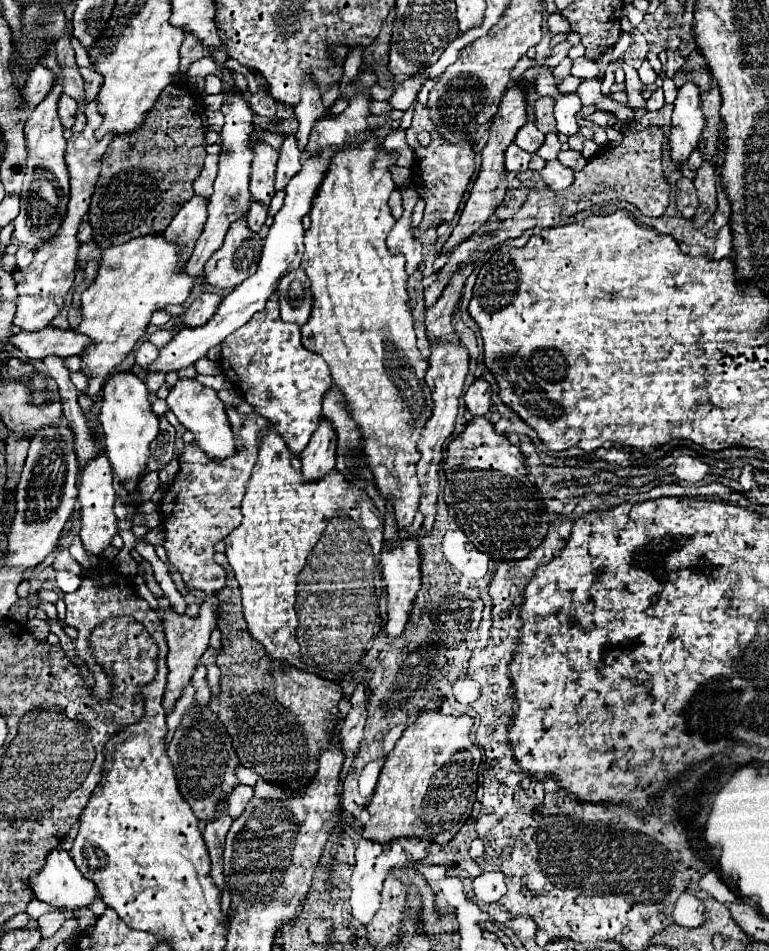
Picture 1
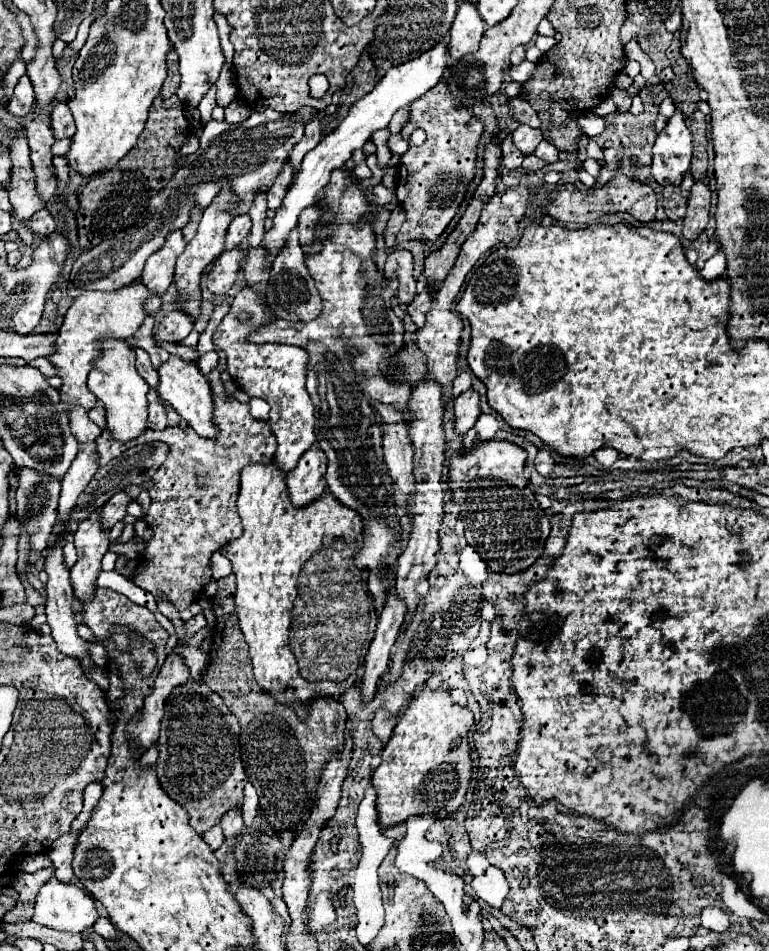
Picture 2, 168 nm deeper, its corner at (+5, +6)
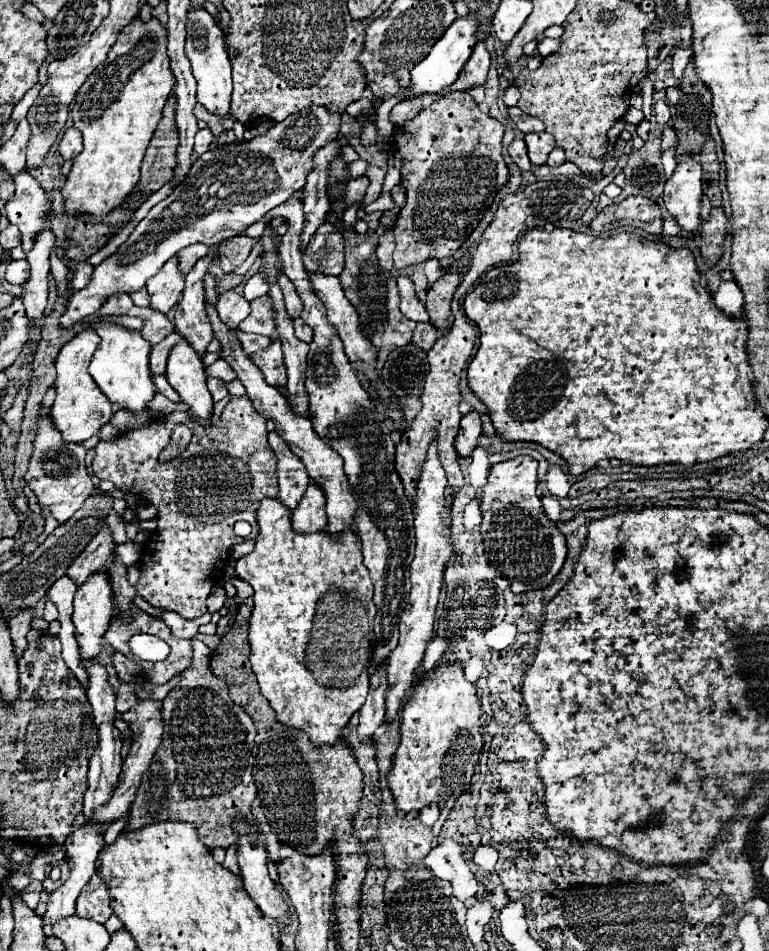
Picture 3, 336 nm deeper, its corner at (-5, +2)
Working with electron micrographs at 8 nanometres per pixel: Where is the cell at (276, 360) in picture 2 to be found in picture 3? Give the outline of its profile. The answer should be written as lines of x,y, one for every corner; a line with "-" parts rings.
270,433
268,443
272,451
276,453
276,473
278,473
278,483
280,483
278,499
282,505
286,505
292,511
304,497
306,487
310,485
310,477
306,473
306,467
282,441
282,437
278,437
278,433

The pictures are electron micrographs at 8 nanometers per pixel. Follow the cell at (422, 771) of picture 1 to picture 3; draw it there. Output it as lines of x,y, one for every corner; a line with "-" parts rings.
438,665
418,677
414,693
402,709
400,745
394,755
394,767
388,773
388,785
396,807
404,813
420,811
426,805
456,801
474,775
474,765
482,751
482,709
476,687
464,679
462,665

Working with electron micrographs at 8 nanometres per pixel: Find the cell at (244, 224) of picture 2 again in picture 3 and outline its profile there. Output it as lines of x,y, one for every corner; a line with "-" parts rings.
246,235
232,237
230,241
222,241
222,245
218,247
222,271
232,273
236,267
240,267
248,259
254,245
256,245
256,241
246,237

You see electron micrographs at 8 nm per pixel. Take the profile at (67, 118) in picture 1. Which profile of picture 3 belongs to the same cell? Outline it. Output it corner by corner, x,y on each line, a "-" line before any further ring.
70,127
64,133
64,137
62,137
60,145
58,145
58,151
60,151
60,155
64,159
74,159
78,153
82,153
82,137
78,135
78,129

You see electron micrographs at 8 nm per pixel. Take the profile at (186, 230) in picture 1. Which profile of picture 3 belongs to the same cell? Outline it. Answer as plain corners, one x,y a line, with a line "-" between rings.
172,257
166,261
164,267
154,277
150,277
146,289
150,295
150,307
154,311
168,313
184,289
184,277
178,271
178,259

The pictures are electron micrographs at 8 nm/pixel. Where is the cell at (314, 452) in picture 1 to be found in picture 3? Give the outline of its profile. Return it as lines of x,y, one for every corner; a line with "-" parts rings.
308,485
306,497
298,503
298,507
292,511
292,529
296,533
316,533
326,531
328,519
326,519
326,495
318,485

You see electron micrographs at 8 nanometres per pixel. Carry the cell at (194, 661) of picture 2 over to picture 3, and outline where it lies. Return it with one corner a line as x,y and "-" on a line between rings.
164,611
162,613
162,619
164,619
164,623
166,625
170,625
170,629
172,629
172,633
174,633
174,637
184,637
184,639
194,639
196,637
196,633
198,633
198,627
202,625
202,623
208,623
210,621
210,615
205,613
202,617
198,617
198,619
184,619
184,617
180,617
178,613
174,613
174,611

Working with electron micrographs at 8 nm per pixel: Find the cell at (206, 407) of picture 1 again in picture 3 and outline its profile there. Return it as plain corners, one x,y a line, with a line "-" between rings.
186,341
176,343
174,349
170,351
166,379
178,391
180,399
186,405
190,405
190,409
198,417
202,419
210,417
214,403
206,387
206,371
202,361

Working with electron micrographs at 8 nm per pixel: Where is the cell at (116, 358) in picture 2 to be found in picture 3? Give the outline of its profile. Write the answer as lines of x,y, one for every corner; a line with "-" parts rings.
100,319
94,323
94,329
100,335
100,345
94,351
90,363
90,377
110,399
110,403
130,409
132,413
146,411
148,401
154,397
154,383
148,369
148,355
152,345
140,335
140,331
130,331
128,327
122,327
114,321

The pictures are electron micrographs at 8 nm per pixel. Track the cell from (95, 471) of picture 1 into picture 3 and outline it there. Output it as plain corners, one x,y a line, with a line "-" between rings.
104,571
94,573
74,595
72,623
82,659
96,659
102,651
102,637
112,619
112,587

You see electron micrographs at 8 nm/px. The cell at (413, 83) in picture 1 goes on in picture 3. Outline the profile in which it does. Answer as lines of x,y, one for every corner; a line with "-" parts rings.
468,13
464,17
458,17
446,29
446,33
438,39
438,43
430,49
426,59
422,59
412,69
412,83
410,83
410,87
402,89
400,93
406,93
408,89
412,89
412,95
422,95
422,93
438,93
438,91
450,87
454,83
454,79
458,77
458,73
462,71
462,67
468,61
468,57
472,55
472,49
474,49
476,41
478,41
478,15
476,13

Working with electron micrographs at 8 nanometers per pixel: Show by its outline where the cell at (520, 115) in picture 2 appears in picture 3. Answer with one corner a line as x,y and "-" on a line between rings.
510,107
508,109
508,115
510,115
510,119
514,121
514,125
522,133
538,133
538,131
544,131
542,121
536,121
536,117
530,117
530,115
522,113
518,107

